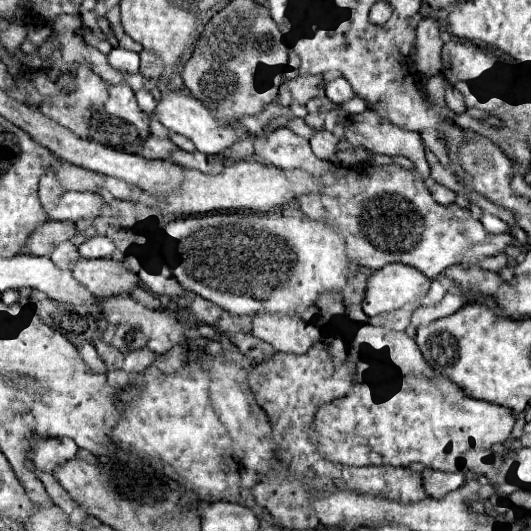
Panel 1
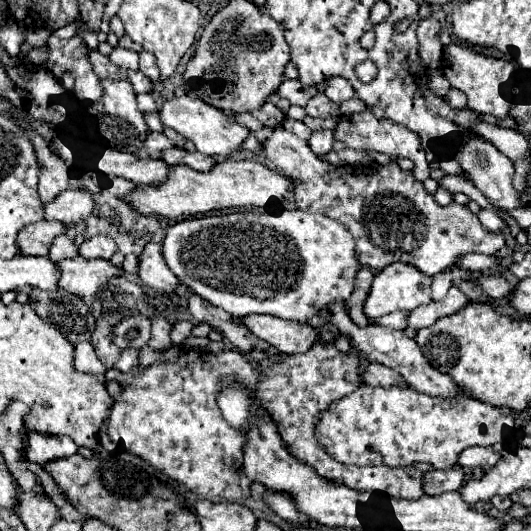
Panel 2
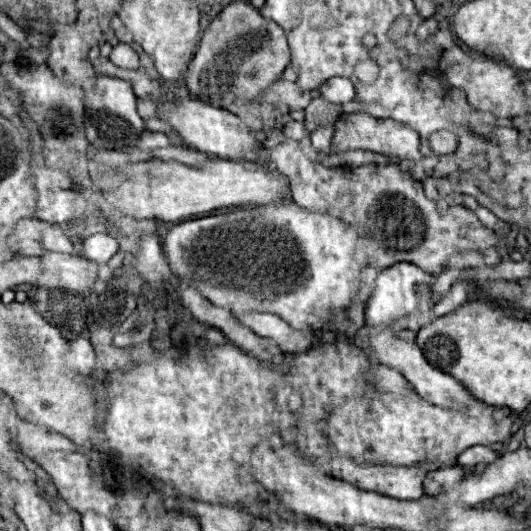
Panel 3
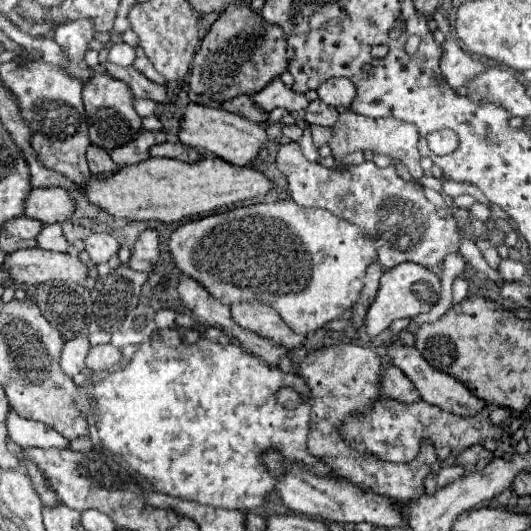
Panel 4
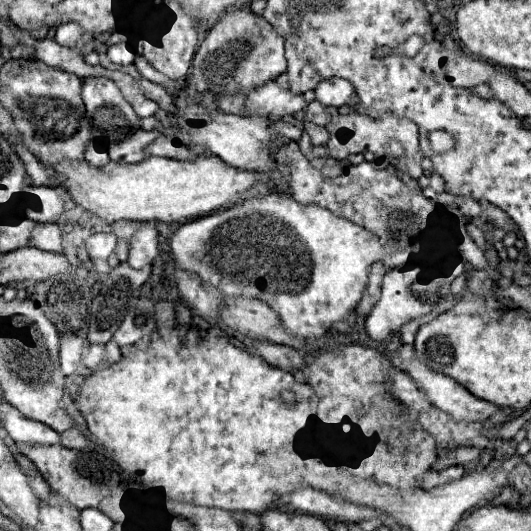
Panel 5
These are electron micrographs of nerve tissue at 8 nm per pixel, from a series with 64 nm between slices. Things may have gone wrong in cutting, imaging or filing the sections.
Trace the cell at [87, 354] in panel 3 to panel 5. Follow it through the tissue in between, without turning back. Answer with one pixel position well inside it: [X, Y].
[71, 347]

